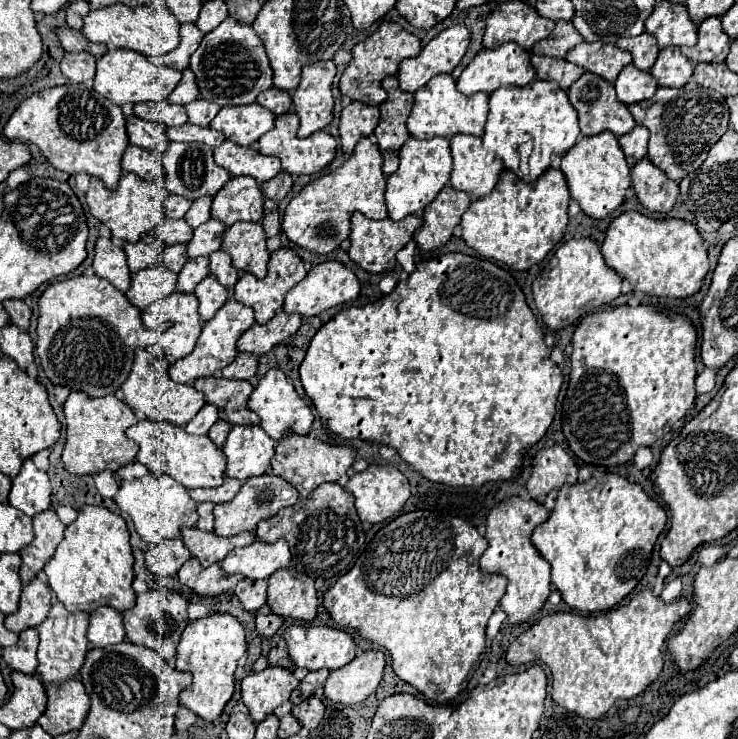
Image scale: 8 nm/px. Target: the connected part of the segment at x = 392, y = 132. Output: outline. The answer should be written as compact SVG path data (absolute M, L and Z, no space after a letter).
M388 76L382 82L384 90L394 88L388 92L386 102L382 102L380 108L380 120L374 130L374 136L378 140L382 158L384 158L384 174L392 174L398 168L398 150L410 136L406 130L406 118L410 114L410 106L414 102L412 94L398 88L398 78Z

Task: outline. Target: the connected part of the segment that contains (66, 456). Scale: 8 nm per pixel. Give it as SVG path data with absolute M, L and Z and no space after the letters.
M70 392L64 402L66 414L66 444L62 452L64 468L70 474L94 474L98 470L118 470L124 464L136 460L138 444L126 436L128 426L136 424L134 410L118 400L114 394L104 398L90 398L86 392Z

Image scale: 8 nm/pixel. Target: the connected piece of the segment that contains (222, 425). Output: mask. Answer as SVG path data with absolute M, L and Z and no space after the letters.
M218 420L218 422L210 428L208 436L212 438L212 442L214 442L218 448L222 448L222 446L224 446L224 440L226 440L226 436L228 436L228 432L230 432L230 424L224 422L224 420Z

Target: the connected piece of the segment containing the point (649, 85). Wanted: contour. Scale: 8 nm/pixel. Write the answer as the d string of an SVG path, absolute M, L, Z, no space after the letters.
M628 64L620 72L614 86L616 86L616 94L618 94L620 102L634 104L634 102L648 100L650 96L654 96L656 88L658 88L658 82L650 72L638 70L634 64Z

